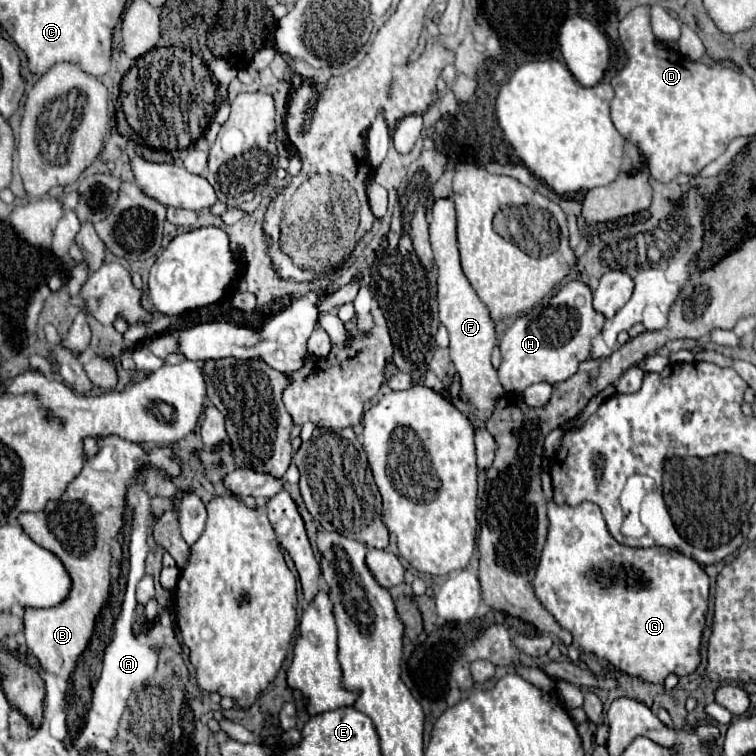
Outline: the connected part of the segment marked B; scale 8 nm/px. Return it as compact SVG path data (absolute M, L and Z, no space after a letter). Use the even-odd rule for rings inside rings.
M110 435L98 439L98 453L86 457L82 471L74 477L58 501L48 501L38 513L24 511L18 515L18 523L24 533L40 547L52 551L64 563L64 569L72 581L68 597L56 607L24 609L24 635L28 649L40 661L42 669L64 679L70 677L78 657L86 649L94 631L94 621L108 601L112 559L110 539L116 537L122 527L126 483L136 477L136 471L142 463L150 463L172 477L180 475L180 463L172 459L168 447L146 451L142 445Z

